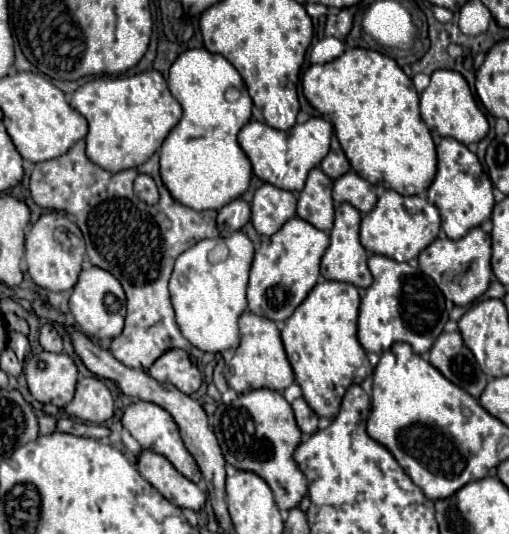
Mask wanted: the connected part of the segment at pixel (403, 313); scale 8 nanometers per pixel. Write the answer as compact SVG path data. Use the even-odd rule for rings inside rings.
M374 254L368 260L368 268L374 282L366 290L360 306L358 340L362 348L380 356L394 342L408 342L416 354L426 354L448 322L448 310L444 306L444 294L440 288L426 274L422 274L420 280L418 268L400 264L388 256Z

